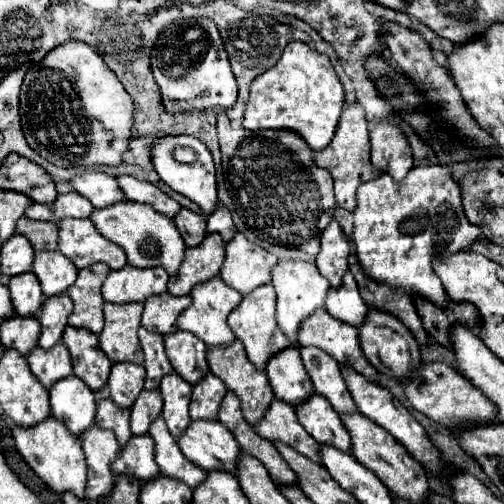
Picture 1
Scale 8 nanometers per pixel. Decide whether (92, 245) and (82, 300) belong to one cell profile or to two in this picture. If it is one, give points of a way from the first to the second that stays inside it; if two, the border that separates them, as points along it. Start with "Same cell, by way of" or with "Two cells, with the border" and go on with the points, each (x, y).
Two cells, with the border (78, 269), (88, 268), (93, 264), (103, 263), (110, 268), (110, 271)

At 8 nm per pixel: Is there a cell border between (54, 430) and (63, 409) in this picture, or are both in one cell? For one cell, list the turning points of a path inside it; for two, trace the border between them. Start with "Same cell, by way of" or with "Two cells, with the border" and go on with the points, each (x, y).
Two cells, with the border (51, 415), (65, 424), (71, 434), (79, 437)

